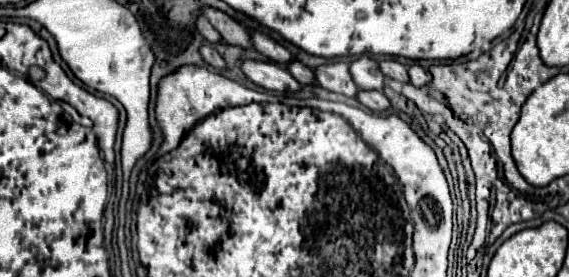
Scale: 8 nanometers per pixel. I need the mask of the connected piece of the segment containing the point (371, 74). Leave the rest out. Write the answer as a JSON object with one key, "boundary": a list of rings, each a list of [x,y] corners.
{"boundary":[[[363,55],[355,61],[351,61],[349,71],[351,71],[351,79],[355,81],[355,85],[359,89],[377,89],[377,91],[383,89],[383,75],[381,75],[375,59]]]}

